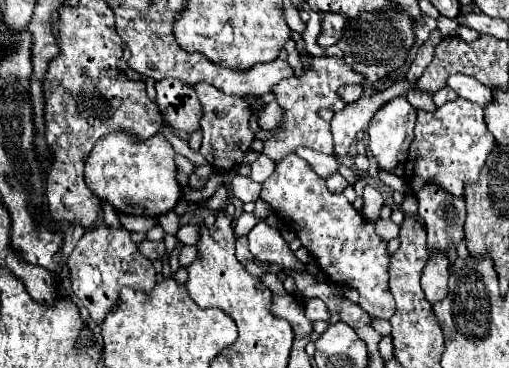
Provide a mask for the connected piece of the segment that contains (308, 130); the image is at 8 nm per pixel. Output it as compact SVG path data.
M303 39L297 43L295 51L299 55L307 55L311 59L311 65L303 67L301 77L289 77L287 81L281 81L271 89L275 101L283 109L277 133L263 139L263 155L267 155L273 161L281 161L289 153L295 153L299 147L309 147L325 155L333 155L333 137L329 131L329 123L319 119L319 109L330 109L334 113L343 110L346 103L340 98L337 100L337 89L347 83L363 83L363 77L355 73L343 59L309 55Z

